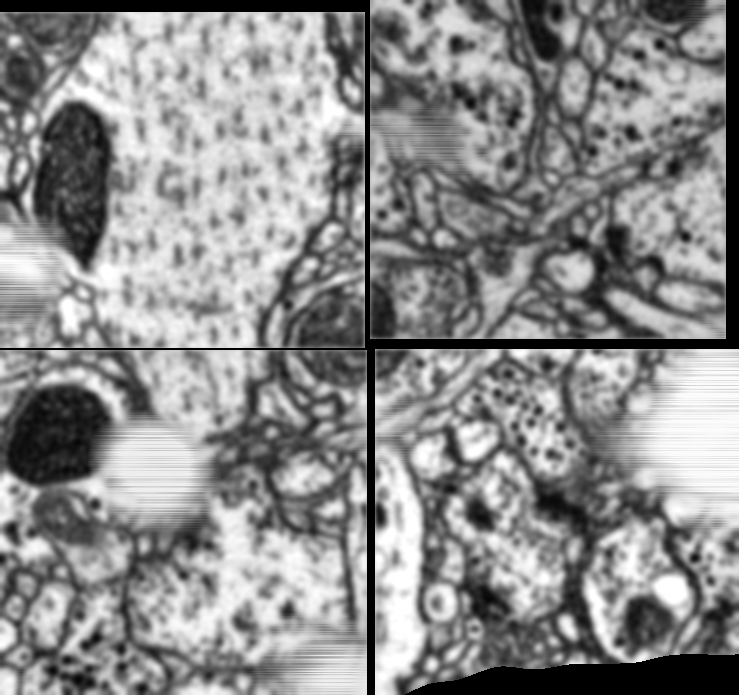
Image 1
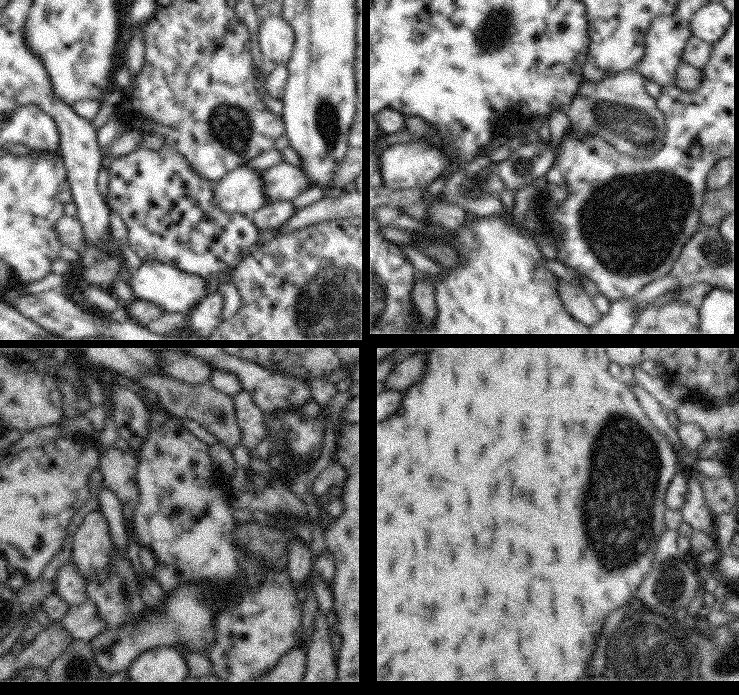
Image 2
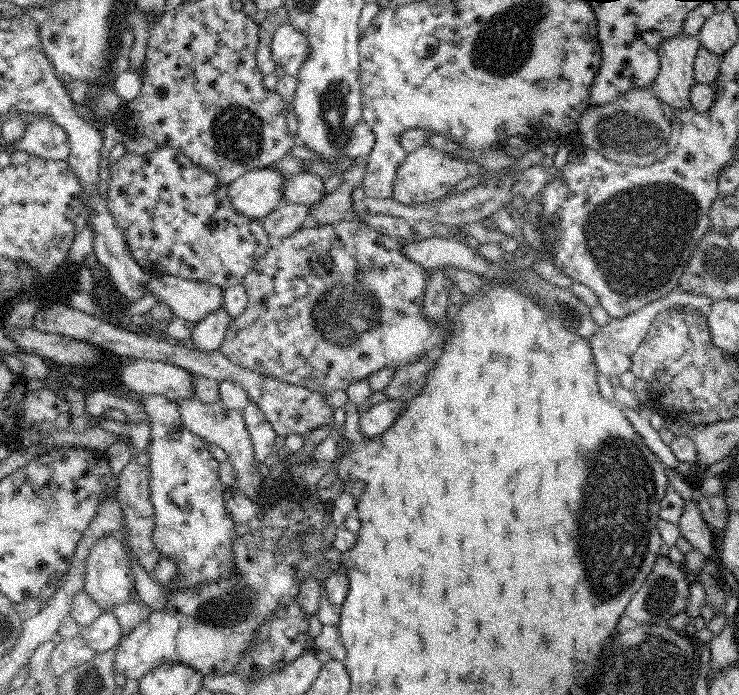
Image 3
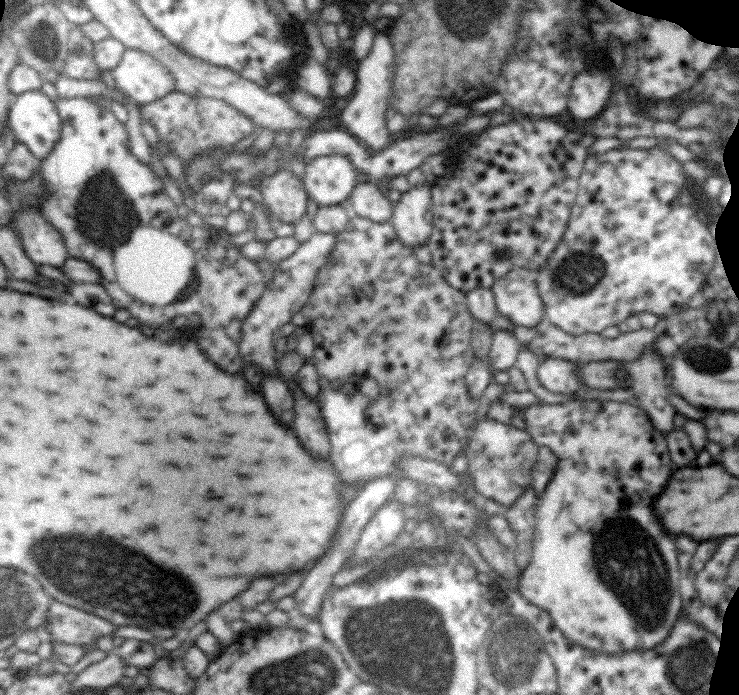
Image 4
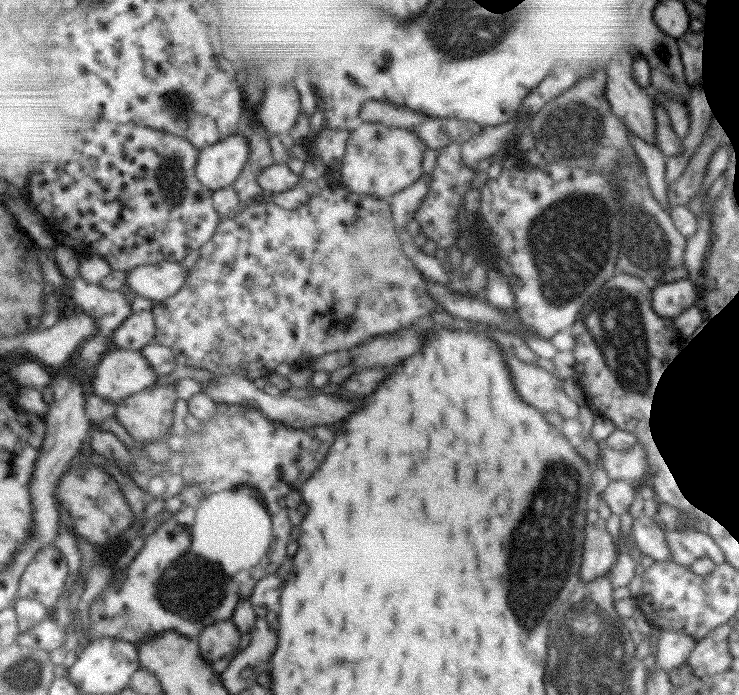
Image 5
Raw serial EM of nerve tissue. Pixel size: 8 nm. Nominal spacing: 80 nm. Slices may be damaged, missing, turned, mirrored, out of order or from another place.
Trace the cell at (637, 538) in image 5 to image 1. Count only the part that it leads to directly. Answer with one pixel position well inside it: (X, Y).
(2, 154)

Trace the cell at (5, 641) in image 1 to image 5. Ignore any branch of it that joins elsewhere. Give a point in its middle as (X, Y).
(669, 15)

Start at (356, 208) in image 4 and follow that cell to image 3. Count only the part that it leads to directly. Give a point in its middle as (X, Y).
(209, 334)

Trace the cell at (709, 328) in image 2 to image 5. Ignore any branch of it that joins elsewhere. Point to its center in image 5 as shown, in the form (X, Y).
(670, 300)

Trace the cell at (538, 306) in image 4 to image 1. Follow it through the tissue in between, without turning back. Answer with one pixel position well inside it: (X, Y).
(471, 440)

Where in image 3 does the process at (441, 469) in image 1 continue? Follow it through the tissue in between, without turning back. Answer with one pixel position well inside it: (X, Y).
(304, 188)

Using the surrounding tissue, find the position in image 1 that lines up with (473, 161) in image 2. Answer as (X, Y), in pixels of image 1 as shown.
(227, 484)

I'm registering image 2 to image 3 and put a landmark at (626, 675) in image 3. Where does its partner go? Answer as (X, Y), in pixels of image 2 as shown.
(633, 660)

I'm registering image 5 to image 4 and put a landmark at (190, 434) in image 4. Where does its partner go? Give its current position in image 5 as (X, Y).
(391, 475)

